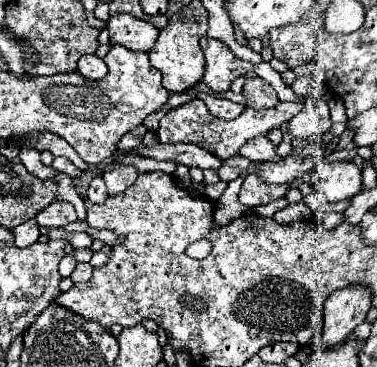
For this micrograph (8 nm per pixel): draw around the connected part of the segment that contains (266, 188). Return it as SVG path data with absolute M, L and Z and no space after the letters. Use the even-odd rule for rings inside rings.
M257 172L247 174L241 192L239 192L239 200L245 206L261 206L261 204L269 204L271 200L279 200L285 198L287 190L291 188L291 184L267 184L261 180L261 176Z

